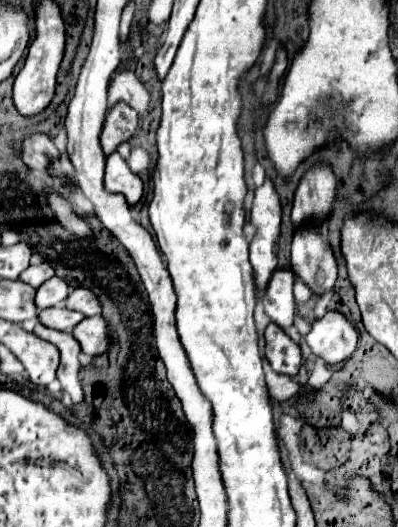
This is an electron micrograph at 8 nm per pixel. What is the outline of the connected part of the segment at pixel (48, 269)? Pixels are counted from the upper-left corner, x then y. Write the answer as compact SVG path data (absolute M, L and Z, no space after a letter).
M42 262L38 266L30 266L20 274L20 280L30 284L32 288L40 288L48 278L54 276L54 268L48 262Z

